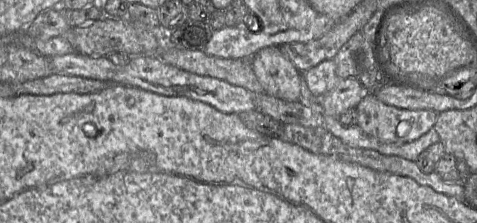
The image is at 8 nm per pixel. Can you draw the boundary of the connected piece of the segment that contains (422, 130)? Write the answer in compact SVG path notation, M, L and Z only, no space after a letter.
M366 93L356 107L361 130L383 143L415 141L434 128L438 113L432 110L406 110L386 105Z

